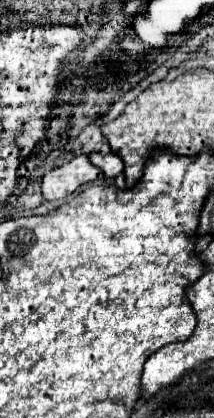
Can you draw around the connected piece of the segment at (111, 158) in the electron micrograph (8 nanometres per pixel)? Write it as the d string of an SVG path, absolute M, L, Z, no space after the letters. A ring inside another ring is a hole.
M110 152L110 154L106 154L106 156L102 156L102 154L90 154L88 156L90 158L90 162L94 164L94 166L98 166L102 172L104 172L104 176L108 176L108 178L116 178L118 174L122 174L122 170L124 170L124 164L122 164L122 160L120 160L120 156L116 156L114 152Z

